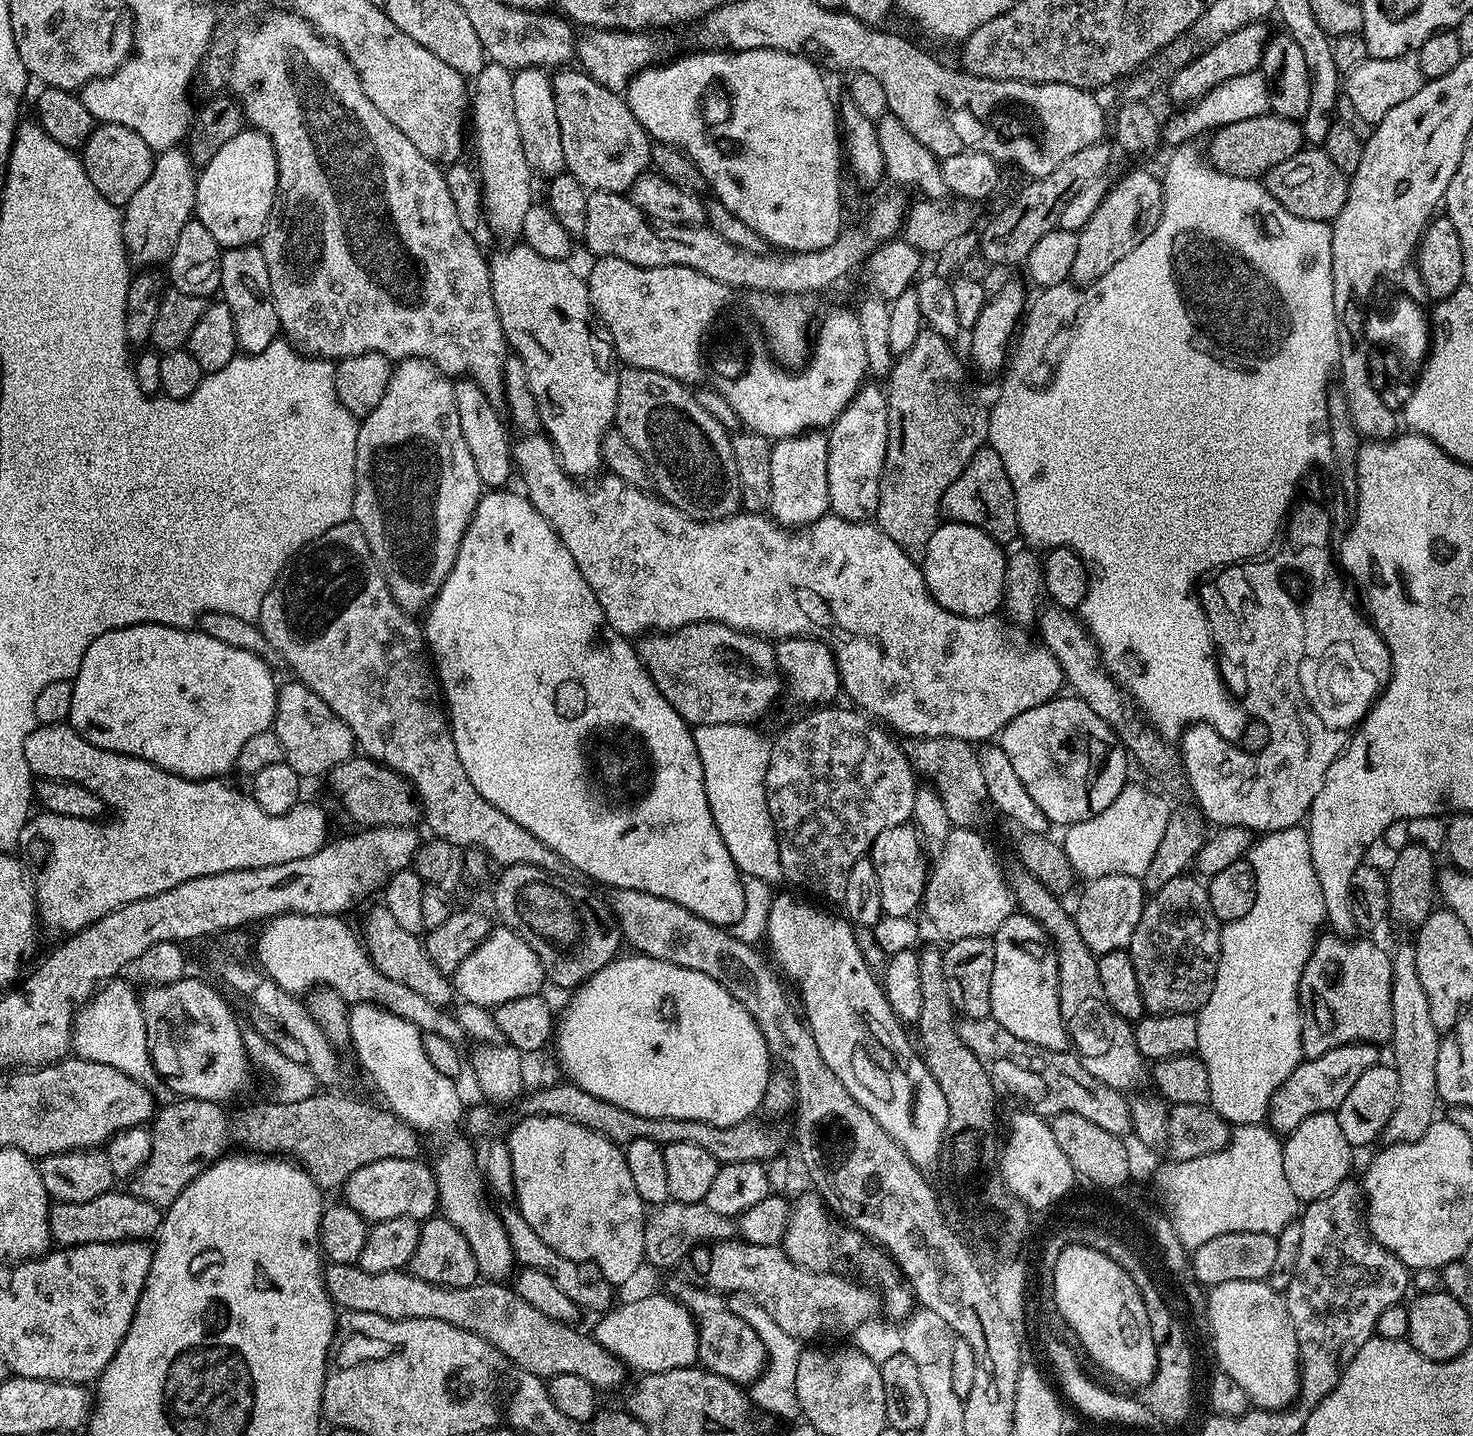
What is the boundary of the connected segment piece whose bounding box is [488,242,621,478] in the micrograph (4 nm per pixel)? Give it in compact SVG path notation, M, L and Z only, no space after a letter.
M516 243L505 252L494 253L488 260L494 306L498 310L504 336L509 349L521 358L529 393L536 400L539 427L555 446L564 471L573 478L595 477L602 468L602 438L616 419L621 369L616 368L618 357L612 345L612 335L592 310L585 277L576 276L571 263L542 258L542 254L534 254L528 244Z

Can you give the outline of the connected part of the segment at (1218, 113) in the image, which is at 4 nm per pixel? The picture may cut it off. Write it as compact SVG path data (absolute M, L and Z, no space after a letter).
M1258 70L1250 74L1239 75L1238 78L1228 79L1226 82L1204 95L1200 101L1185 107L1183 110L1177 111L1180 113L1174 115L1169 121L1166 120L1162 128L1163 141L1166 144L1172 144L1171 146L1182 146L1188 141L1191 141L1188 139L1194 138L1206 130L1208 130L1207 132L1214 132L1218 128L1229 125L1231 122L1246 121L1247 118L1263 116L1271 109L1271 104L1269 102L1270 92L1271 89L1267 77Z

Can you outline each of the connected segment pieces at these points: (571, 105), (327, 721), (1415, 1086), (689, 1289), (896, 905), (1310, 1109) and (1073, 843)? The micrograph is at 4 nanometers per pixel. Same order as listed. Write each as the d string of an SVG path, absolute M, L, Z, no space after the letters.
M568 70L557 71L560 73L555 73L551 79L555 109L558 116L558 127L561 130L562 151L565 154L565 169L571 172L574 178L578 178L578 182L582 182L585 188L593 192L618 192L621 194L627 193L629 189L631 189L632 183L634 183L634 181L637 180L639 176L643 176L645 172L649 171L651 164L648 163L650 163L652 160L652 147L654 147L654 144L648 135L648 131L646 131L646 129L640 125L638 118L634 118L634 114L630 110L627 99L625 99L621 93L610 91L609 88L599 84L599 82L597 82L594 77L588 75L588 73L583 70L575 70L576 72L564 71Z
M299 682L291 683L281 683L276 694L275 734L282 742L285 761L300 777L320 775L323 777L331 772L334 766L346 762L354 755L358 748L356 739L350 726L346 726L346 722L342 722L342 718L338 718L338 714L334 714L334 710L330 710L330 706L326 706L326 702L318 698L318 694L314 694L314 690L310 690L305 684Z
M1411 943L1404 944L1391 953L1391 958L1394 1030L1390 1041L1390 1063L1398 1074L1400 1089L1394 1114L1384 1127L1382 1140L1385 1145L1420 1140L1437 1119L1438 1050L1442 1039L1442 1033L1434 1026L1434 1018L1430 1018L1430 1002L1426 1002L1426 990L1422 990L1422 981L1418 978L1415 947Z
M695 1283L676 1284L670 1289L671 1295L686 1305L696 1319L698 1334L698 1360L707 1372L718 1374L730 1382L750 1386L764 1372L768 1355L762 1346L762 1338L740 1316L739 1311L727 1304L725 1297L718 1292L709 1292Z
M911 823L890 826L890 830L882 830L878 838L874 838L870 849L870 859L878 874L878 886L882 889L882 910L885 916L902 918L903 916L911 917L912 911L919 909L924 903L924 891L928 885L928 872L926 864L924 868L924 848L922 837Z
M1347 1044L1329 1052L1321 1051L1313 1060L1301 1059L1300 1065L1282 1082L1268 1104L1268 1119L1271 1131L1277 1134L1293 1132L1306 1118L1319 1112L1335 1112L1342 1106L1346 1094L1376 1064L1381 1063L1381 1049L1375 1044Z
M1130 782L1102 812L1086 822L1071 824L1062 836L1064 852L1072 869L1083 881L1110 877L1112 874L1143 877L1155 851L1162 842L1166 824L1172 813L1171 806L1156 793Z

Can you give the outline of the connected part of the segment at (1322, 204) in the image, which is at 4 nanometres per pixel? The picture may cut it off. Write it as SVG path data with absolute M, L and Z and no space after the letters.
M1308 146L1298 154L1286 158L1286 162L1278 162L1278 166L1264 175L1262 183L1277 202L1290 210L1290 214L1298 214L1298 218L1307 220L1331 222L1346 206L1349 179L1349 173L1338 170L1323 147Z

